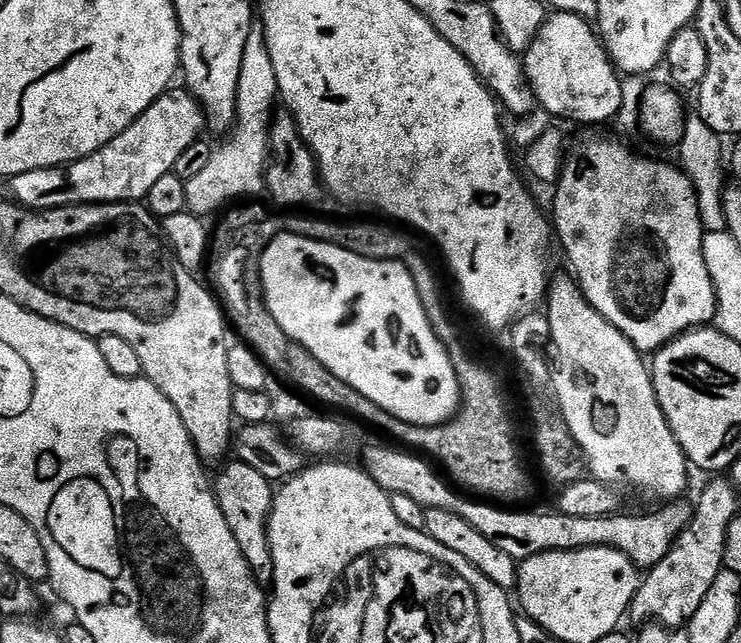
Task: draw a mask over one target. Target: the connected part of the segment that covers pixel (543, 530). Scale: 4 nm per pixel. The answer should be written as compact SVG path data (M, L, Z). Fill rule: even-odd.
M368 448L364 452L362 467L370 478L374 478L374 482L378 482L378 486L382 486L389 494L407 494L426 510L437 508L438 510L450 510L450 514L458 514L458 518L470 522L470 526L474 526L474 530L478 530L478 534L482 534L486 542L498 546L502 554L510 554L510 558L518 562L526 558L534 558L543 552L569 552L575 548L603 546L616 548L622 554L626 554L626 558L630 558L630 562L634 562L636 568L647 570L657 565L666 556L673 542L689 524L692 517L693 505L689 501L686 503L686 500L669 501L649 516L613 514L598 518L574 518L562 514L559 510L511 512L508 509L511 507L481 502L479 499L461 494L443 475L440 477L431 468L433 465L427 459L411 451L396 448ZM479 502L484 504L479 504ZM495 506L500 508L495 508Z

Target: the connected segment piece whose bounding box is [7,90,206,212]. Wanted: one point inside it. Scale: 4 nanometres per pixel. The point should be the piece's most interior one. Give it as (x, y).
(125, 170)

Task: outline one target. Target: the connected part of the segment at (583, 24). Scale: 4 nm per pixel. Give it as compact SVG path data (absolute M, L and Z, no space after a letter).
M553 11L538 30L528 51L523 53L524 77L532 87L536 103L545 108L552 116L565 116L580 124L604 124L608 119L617 117L623 106L623 86L618 69L608 58L608 52L598 35L597 29L589 21L574 13Z

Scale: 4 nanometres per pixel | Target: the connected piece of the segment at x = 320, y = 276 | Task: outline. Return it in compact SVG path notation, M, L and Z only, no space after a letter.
M285 231L281 236L273 235L271 242L261 252L258 263L264 301L274 322L278 322L278 326L282 326L282 330L293 344L301 344L307 352L314 354L314 358L318 358L318 362L322 362L322 366L326 366L326 370L330 370L330 374L342 378L342 382L346 382L348 388L358 390L358 394L370 398L370 402L374 402L374 406L382 406L382 410L394 414L394 418L407 424L416 424L419 428L432 428L435 424L444 424L459 412L460 383L452 366L451 355L445 348L443 339L432 329L430 318L422 306L422 298L418 298L414 278L409 274L408 267L401 261L371 260L345 248L339 248L321 240L312 240L308 236L295 236Z

